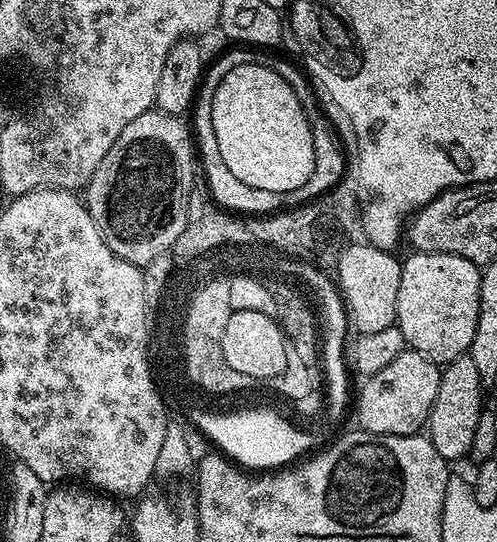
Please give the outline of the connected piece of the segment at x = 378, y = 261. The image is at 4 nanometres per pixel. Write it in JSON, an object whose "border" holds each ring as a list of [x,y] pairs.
{"border":[[[346,245],[337,258],[335,267],[335,283],[340,291],[348,325],[358,335],[379,332],[383,328],[391,328],[397,321],[397,305],[399,304],[399,276],[401,275],[400,257],[396,253],[381,250],[377,246]]]}

